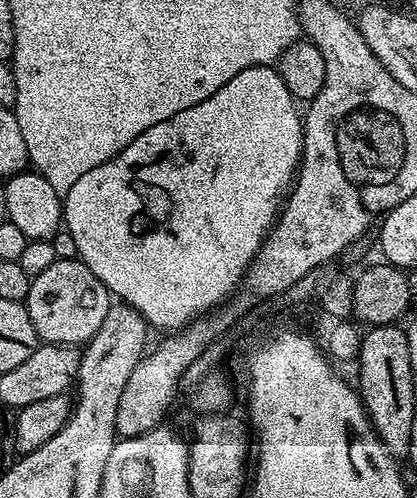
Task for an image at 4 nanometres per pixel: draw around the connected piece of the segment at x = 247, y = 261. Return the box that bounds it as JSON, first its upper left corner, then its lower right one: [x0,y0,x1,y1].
[62,67,304,329]

